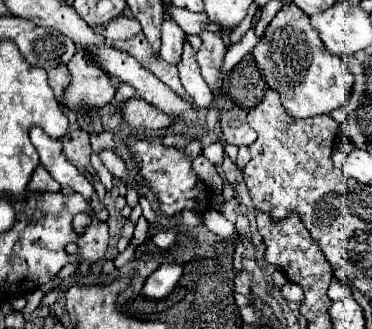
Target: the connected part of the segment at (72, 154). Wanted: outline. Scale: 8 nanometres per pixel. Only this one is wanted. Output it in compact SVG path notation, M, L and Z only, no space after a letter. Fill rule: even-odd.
M69 130L63 138L63 152L67 156L67 160L85 174L85 178L95 186L95 192L99 196L99 200L103 202L105 198L105 186L99 182L91 162L89 162L89 156L91 156L91 144L89 144L89 134L85 130Z

